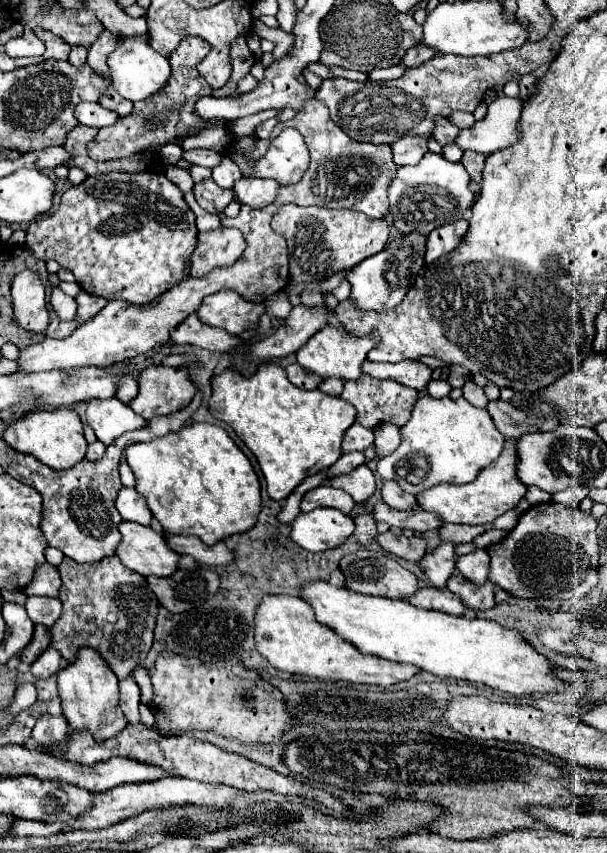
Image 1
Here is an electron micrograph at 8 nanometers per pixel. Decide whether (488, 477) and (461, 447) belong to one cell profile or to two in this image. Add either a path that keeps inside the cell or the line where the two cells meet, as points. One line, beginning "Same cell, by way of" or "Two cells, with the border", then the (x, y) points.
Two cells, with the border (416, 496), (424, 489), (442, 483), (456, 485), (471, 483), (484, 467), (491, 465), (502, 454), (505, 438)

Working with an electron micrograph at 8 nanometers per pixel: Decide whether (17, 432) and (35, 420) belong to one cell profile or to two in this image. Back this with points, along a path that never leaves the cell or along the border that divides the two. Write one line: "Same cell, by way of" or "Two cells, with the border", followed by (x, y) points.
Same cell, by way of (21, 428)

